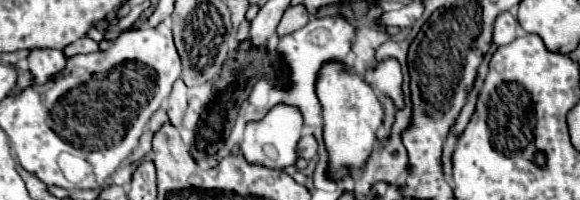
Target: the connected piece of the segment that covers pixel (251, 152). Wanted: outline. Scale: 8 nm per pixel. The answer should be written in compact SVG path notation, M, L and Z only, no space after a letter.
M278 104L272 108L262 120L258 122L248 122L244 130L244 140L242 140L242 154L250 164L260 164L266 168L286 168L292 166L298 158L296 154L296 144L302 134L302 116L298 110L286 104Z

